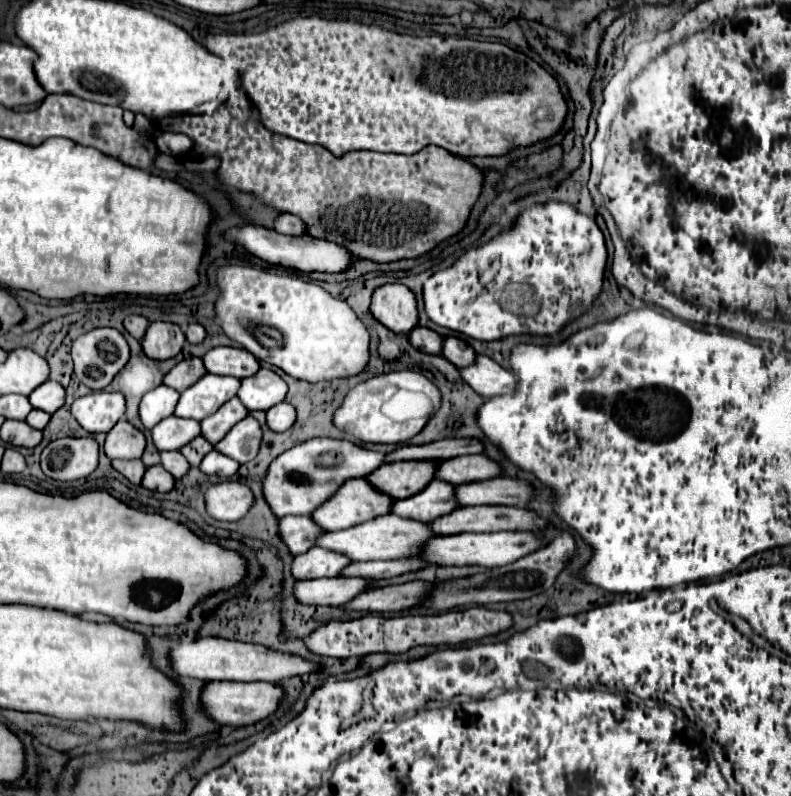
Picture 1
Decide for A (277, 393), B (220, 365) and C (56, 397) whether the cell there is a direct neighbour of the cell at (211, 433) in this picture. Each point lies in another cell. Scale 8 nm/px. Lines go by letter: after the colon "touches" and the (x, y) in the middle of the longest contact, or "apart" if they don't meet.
A: touches (243, 403)
B: apart
C: apart

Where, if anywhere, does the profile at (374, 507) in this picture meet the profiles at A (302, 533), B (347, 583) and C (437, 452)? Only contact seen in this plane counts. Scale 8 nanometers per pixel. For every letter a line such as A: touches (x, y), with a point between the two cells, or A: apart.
A: touches (316, 523)
B: apart
C: apart

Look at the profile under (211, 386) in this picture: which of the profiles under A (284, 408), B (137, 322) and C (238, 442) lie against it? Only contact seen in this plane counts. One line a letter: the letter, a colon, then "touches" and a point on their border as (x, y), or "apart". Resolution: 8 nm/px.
A: apart
B: apart
C: apart

